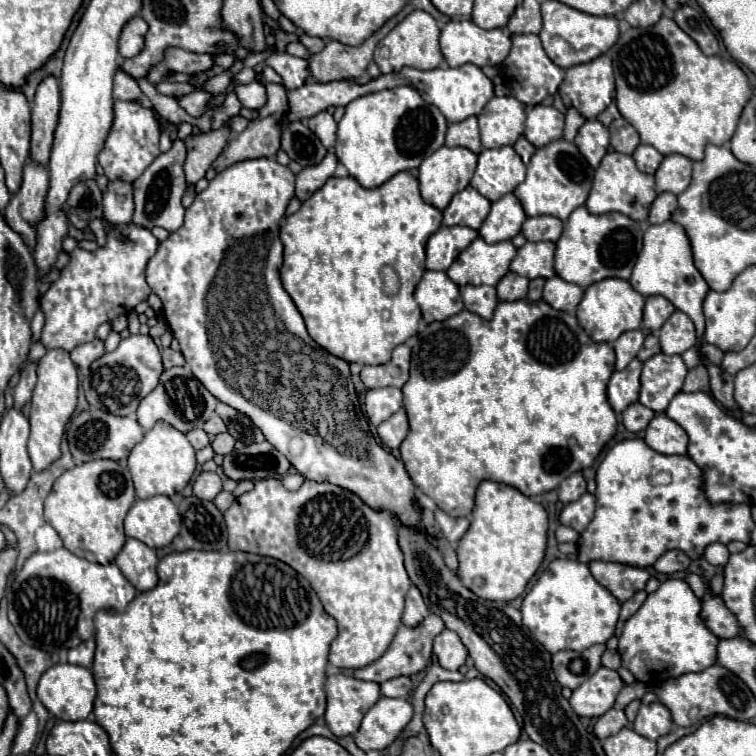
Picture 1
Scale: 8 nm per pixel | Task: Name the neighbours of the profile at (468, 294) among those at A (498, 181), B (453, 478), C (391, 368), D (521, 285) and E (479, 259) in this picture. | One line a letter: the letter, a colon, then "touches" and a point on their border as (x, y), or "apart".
A: apart
B: touches (480, 315)
C: apart
D: touches (496, 293)
E: touches (478, 284)

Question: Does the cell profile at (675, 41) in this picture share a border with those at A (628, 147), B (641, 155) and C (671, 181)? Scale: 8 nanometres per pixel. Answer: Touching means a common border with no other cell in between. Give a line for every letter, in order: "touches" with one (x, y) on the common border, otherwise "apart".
A: touches (631, 125)
B: touches (653, 147)
C: touches (681, 155)

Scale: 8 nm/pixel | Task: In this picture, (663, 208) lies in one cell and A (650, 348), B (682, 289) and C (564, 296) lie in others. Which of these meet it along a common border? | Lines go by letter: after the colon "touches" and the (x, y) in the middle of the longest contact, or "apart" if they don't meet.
A: apart
B: touches (659, 223)
C: apart

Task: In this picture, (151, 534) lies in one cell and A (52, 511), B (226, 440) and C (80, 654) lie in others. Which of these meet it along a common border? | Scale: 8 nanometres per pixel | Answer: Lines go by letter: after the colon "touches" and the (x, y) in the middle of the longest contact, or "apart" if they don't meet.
A: touches (125, 516)
B: apart
C: apart

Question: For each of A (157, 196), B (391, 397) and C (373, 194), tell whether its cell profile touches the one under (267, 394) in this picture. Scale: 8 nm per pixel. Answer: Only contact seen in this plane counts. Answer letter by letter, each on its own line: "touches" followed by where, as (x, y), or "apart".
A: touches (181, 224)
B: touches (365, 414)
C: touches (295, 303)

